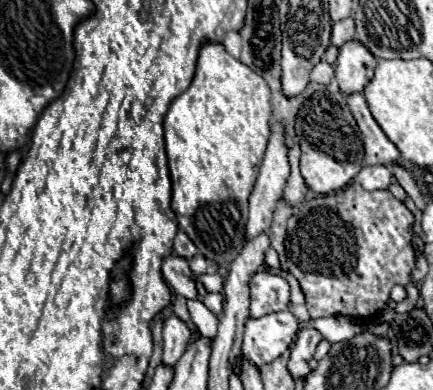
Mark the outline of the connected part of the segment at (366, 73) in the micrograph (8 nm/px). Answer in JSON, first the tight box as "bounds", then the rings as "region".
{"bounds":[336,39,376,95],"region":[[[350,39],[340,47],[336,61],[336,79],[344,95],[364,91],[376,69],[376,57],[358,41]]]}

